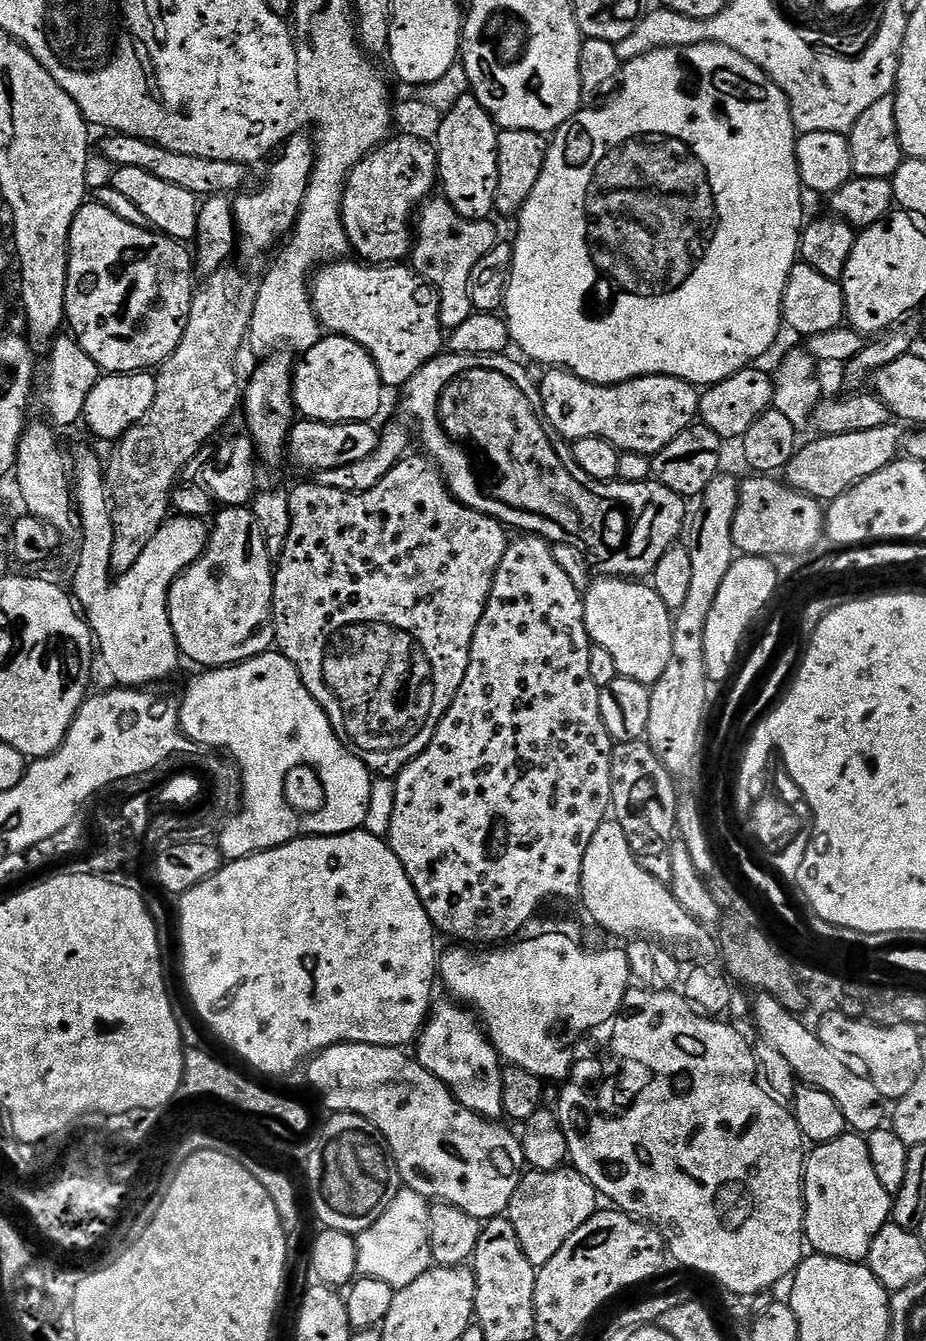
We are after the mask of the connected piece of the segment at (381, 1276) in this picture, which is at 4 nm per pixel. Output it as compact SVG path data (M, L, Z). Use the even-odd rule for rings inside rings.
M407 1186L401 1187L394 1202L386 1206L386 1214L356 1236L357 1273L366 1278L378 1278L378 1282L386 1282L397 1290L418 1282L418 1278L434 1266L431 1234L432 1209L428 1197Z

